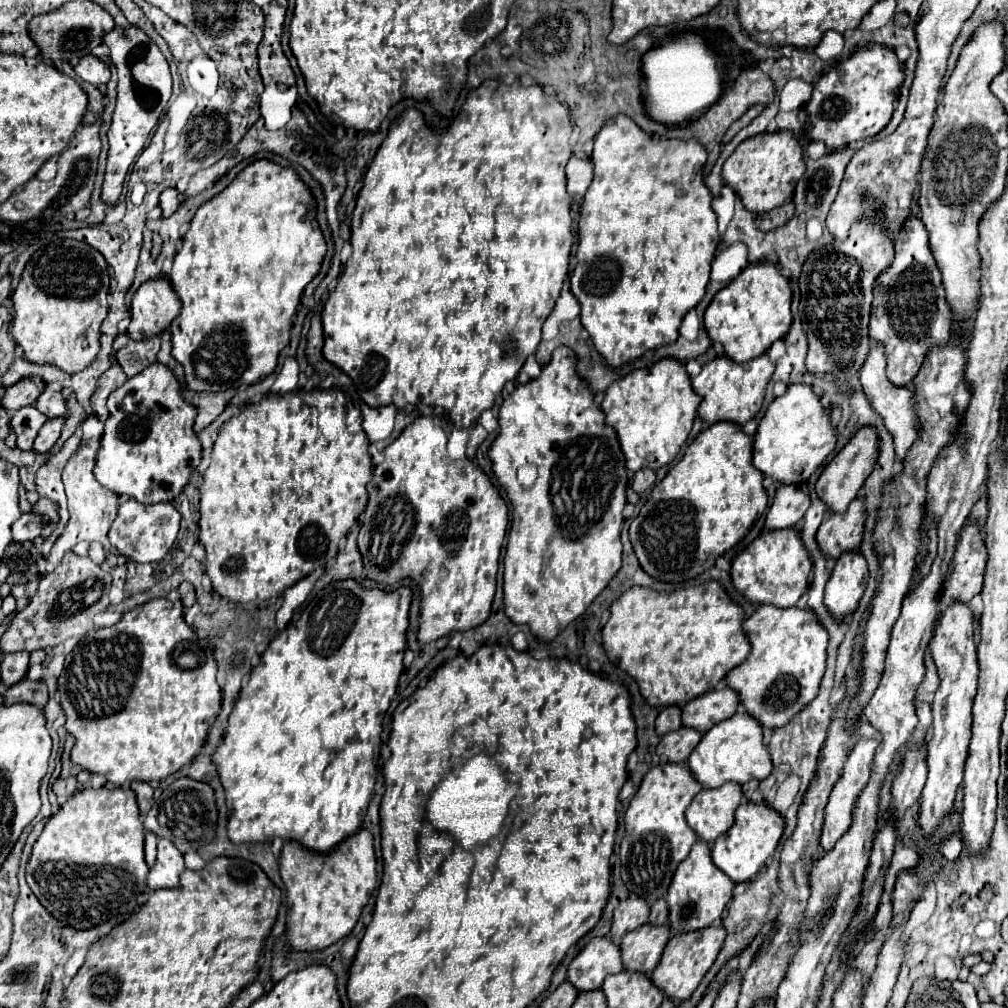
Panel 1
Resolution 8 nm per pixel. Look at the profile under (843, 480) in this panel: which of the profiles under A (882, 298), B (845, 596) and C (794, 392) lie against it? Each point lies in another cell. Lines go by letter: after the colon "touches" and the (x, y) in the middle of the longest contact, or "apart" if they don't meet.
A: apart
B: apart
C: touches (825, 462)

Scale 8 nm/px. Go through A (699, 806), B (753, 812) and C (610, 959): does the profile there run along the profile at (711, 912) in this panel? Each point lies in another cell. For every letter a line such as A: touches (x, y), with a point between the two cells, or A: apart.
A: touches (704, 841)
B: touches (719, 867)
C: apart

